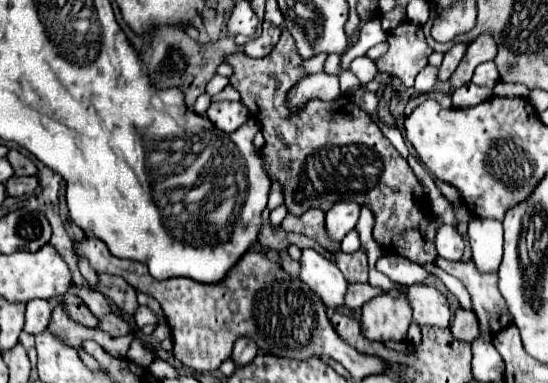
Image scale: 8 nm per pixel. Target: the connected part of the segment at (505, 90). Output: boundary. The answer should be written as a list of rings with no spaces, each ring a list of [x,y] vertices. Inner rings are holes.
[[[498,82],[496,88],[494,88],[494,96],[520,96],[520,98],[528,98],[528,88],[522,86],[522,84],[504,84],[504,82]]]

